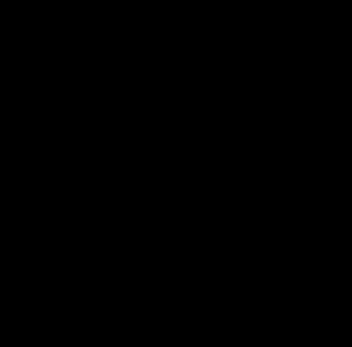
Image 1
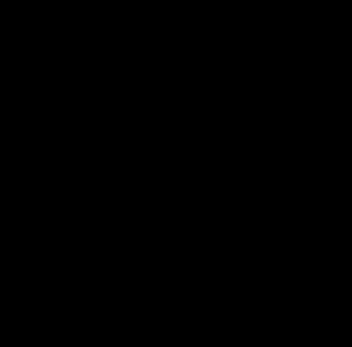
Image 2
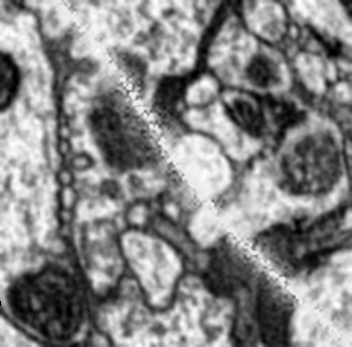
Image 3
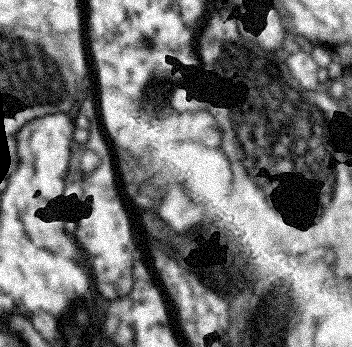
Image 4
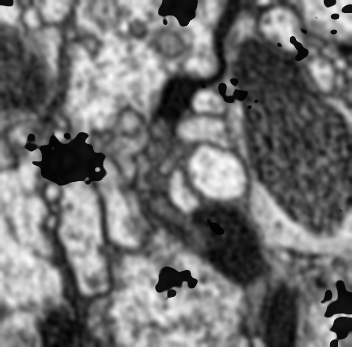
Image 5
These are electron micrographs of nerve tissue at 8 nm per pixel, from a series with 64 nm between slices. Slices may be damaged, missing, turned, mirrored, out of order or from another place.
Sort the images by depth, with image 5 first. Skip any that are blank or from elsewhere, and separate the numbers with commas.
5, 4, 3

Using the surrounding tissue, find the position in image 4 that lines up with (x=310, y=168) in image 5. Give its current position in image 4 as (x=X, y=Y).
(x=294, y=164)

